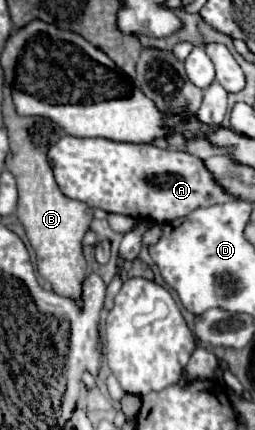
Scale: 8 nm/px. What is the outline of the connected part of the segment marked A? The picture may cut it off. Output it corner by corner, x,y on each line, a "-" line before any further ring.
65,135
49,149
47,157
57,185
67,197
133,219
141,217
169,223
189,215
193,209
237,199
217,185
215,177
205,169
205,163
199,157
187,151
159,149
151,143
119,143
101,137
81,139

